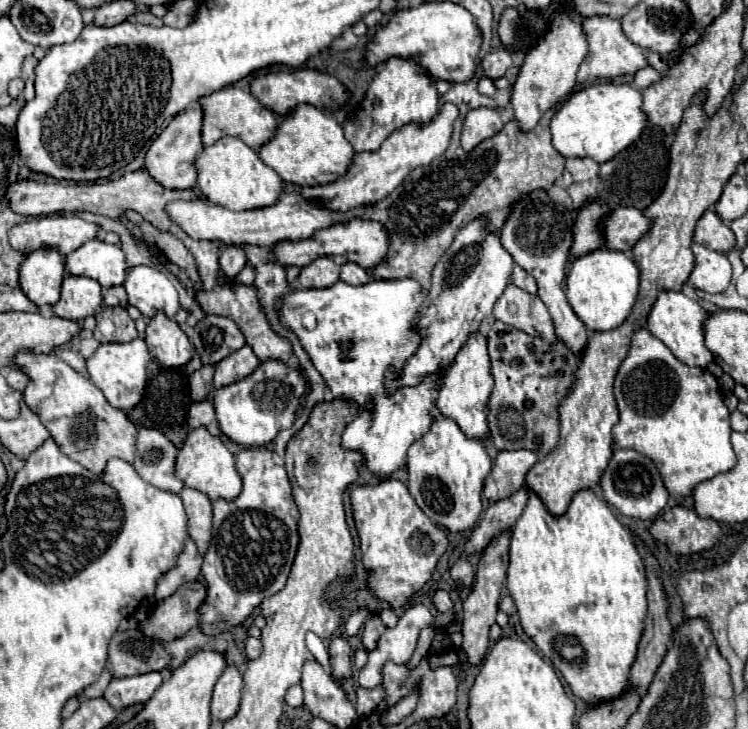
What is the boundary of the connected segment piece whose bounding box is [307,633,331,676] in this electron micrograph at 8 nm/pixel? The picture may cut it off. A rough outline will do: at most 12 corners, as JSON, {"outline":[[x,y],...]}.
{"outline":[[307,633],[307,647],[331,676],[329,653],[325,643]]}

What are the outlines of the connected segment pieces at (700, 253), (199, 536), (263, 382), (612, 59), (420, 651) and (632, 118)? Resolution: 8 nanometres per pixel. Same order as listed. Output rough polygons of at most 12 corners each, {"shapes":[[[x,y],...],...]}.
{"shapes":[[[693,243],[695,269],[687,283],[721,293],[731,281],[725,253]],[[191,487],[181,491],[189,535],[205,555],[213,503]],[[263,361],[217,389],[221,431],[259,447],[295,421],[301,369]],[[587,17],[577,81],[635,75],[649,65],[621,19]],[[435,630],[421,631],[414,654],[406,663],[414,669],[428,653]],[[587,85],[551,119],[563,157],[605,163],[641,137],[633,85]]]}

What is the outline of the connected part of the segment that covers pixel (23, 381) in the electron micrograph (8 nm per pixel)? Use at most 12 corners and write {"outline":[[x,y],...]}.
{"outline":[[19,369],[7,373],[7,383],[23,391],[29,385],[27,373]]}

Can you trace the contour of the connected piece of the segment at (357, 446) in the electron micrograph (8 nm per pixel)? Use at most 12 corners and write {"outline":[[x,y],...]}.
{"outline":[[415,279],[295,289],[281,321],[373,475],[435,421],[439,373],[385,389],[423,343]]}

